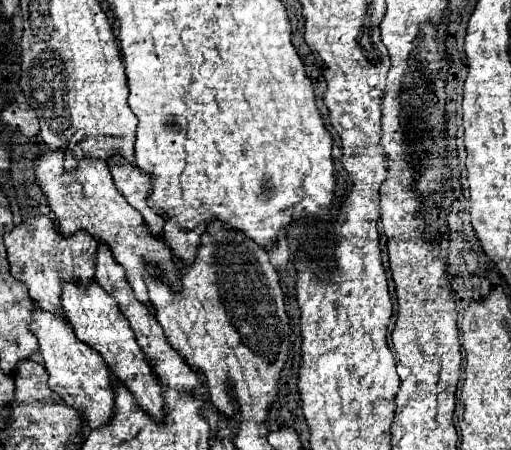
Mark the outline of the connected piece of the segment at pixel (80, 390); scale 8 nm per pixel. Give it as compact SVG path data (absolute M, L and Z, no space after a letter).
M34 303L34 309L32 309L30 331L38 339L40 355L44 359L44 367L50 375L48 387L54 393L58 393L70 407L78 409L86 417L86 423L90 429L108 423L112 417L112 407L114 407L112 399L114 397L110 393L110 369L108 369L104 357L74 335L68 319L64 319L52 311L44 311L38 303Z

